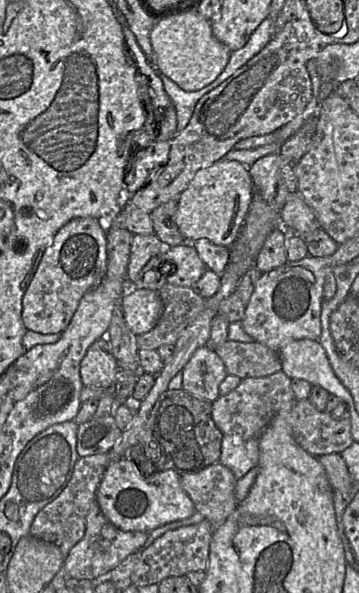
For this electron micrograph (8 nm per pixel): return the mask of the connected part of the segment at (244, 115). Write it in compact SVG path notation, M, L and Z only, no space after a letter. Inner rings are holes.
M301 19L286 22L282 30L278 32L276 35L274 35L268 42L268 44L258 54L256 54L243 66L237 69L229 78L227 78L219 86L209 91L199 99L187 126L181 132L177 133L171 140L168 162L158 170L157 174L154 175L143 188L129 195L129 200L125 205L125 213L129 213L132 210L140 209L150 214L158 206L172 199L177 199L180 196L180 194L188 187L195 174L200 169L206 168L215 163L216 161L221 160L229 151L231 151L234 148L237 142L245 138L253 136L262 136L274 132L282 126L284 126L285 124L287 124L288 122L290 122L297 115L299 115L306 108L307 104L312 98L312 82L306 64L309 60L316 58L320 51L324 48L324 46L326 45L323 44L321 40L318 38L318 35L315 33L313 25L311 23Z

